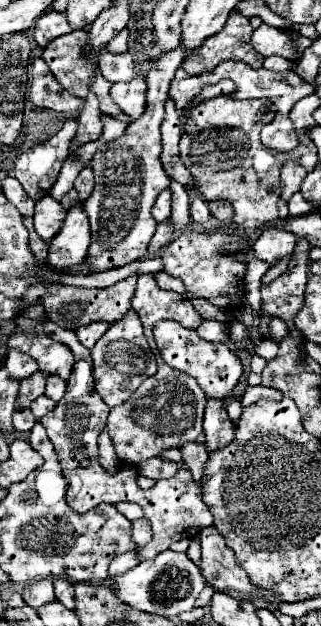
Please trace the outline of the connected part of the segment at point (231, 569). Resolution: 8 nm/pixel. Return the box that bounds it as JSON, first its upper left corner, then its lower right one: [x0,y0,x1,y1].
[200,527,278,603]

